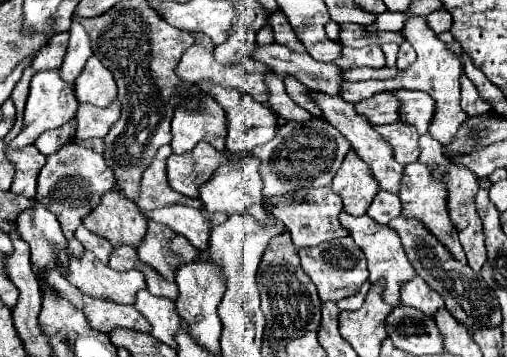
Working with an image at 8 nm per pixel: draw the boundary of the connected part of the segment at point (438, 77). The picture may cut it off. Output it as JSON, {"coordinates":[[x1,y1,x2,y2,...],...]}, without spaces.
{"coordinates":[[407,17,405,19,405,27,401,29,401,33,405,35,405,39,413,45,413,49,417,51,417,61,413,65,409,65,405,71,399,73,397,79,389,79,389,81,361,81,361,83,347,83,341,87,343,99,349,103,357,103,361,99,365,99,367,95,373,95,377,91,385,91,385,89,419,89,429,93,435,101,437,101,437,111,433,117,433,123,429,127,429,133,433,135,433,139,437,139,441,145,449,145,449,141,453,141,453,135,457,133,457,129,461,127,461,123,467,119,465,111,459,105,459,77,463,73,461,69,461,61,455,53,451,53,447,49,447,45,433,33,433,29,429,29,427,19,425,17]]}

